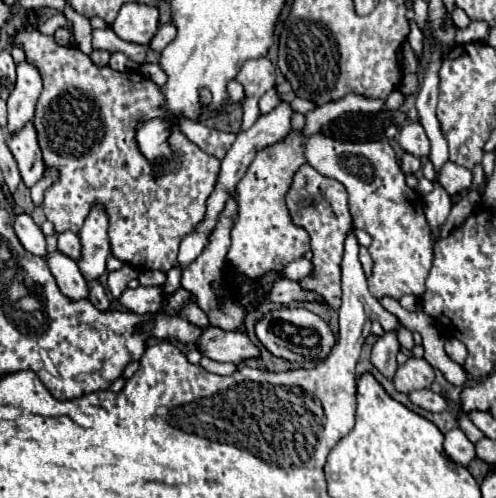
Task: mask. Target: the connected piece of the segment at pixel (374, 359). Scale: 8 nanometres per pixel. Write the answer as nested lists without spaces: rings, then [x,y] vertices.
[[[387,332],[385,336],[381,336],[373,350],[371,350],[371,364],[385,376],[385,378],[393,378],[395,370],[397,370],[397,362],[395,362],[395,354],[401,350],[399,340],[395,336],[395,332]]]

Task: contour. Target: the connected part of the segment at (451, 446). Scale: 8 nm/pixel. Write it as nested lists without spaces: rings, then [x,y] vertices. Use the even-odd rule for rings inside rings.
[[[459,428],[453,429],[453,438],[449,438],[449,432],[445,434],[443,446],[447,456],[459,466],[467,466],[475,458],[475,444]]]

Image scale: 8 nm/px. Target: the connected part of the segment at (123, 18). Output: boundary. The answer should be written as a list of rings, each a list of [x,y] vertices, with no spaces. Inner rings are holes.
[[[125,4],[111,28],[121,40],[147,46],[159,28],[159,12],[147,4]]]

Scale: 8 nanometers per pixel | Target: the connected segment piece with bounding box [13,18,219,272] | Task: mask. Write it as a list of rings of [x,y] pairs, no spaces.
[[[29,18],[29,26],[19,28],[13,36],[13,44],[25,50],[25,60],[35,66],[43,78],[43,94],[35,106],[33,126],[43,152],[47,168],[57,168],[59,178],[45,190],[43,210],[47,220],[55,224],[57,234],[69,230],[79,232],[87,214],[95,204],[103,206],[109,214],[109,246],[111,254],[131,264],[137,270],[161,270],[167,272],[177,264],[177,250],[181,238],[193,232],[205,216],[205,200],[215,188],[219,174],[219,160],[205,154],[199,146],[187,140],[177,128],[173,130],[169,144],[173,148],[173,160],[165,164],[165,170],[155,176],[153,166],[137,148],[135,126],[141,120],[157,118],[165,114],[163,94],[155,82],[145,78],[141,72],[117,72],[109,66],[97,66],[77,46],[57,46],[53,36],[45,36],[37,28],[37,18]]]

